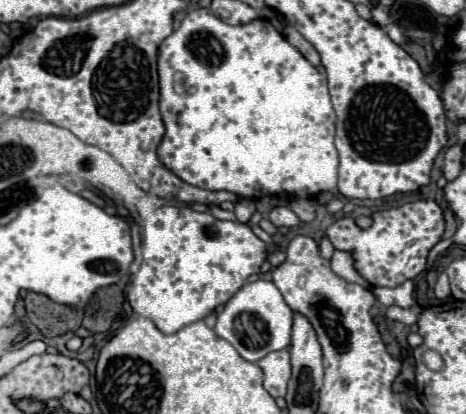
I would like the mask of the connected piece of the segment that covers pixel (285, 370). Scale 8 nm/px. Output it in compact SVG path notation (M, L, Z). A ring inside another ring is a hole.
M275 351L265 355L257 361L257 365L265 373L265 391L271 397L285 397L287 393L287 381L291 377L291 363L289 363L289 351Z

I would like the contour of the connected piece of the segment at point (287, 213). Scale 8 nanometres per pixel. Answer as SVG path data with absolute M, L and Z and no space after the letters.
M275 207L271 213L269 213L269 221L277 227L285 225L285 227L295 227L299 223L297 215L289 209L289 207Z

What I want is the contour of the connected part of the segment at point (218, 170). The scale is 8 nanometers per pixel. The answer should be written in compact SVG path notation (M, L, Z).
M195 9L185 15L181 21L179 29L175 29L161 45L159 45L159 107L161 117L165 123L165 135L163 141L157 149L159 161L175 173L179 179L183 179L189 185L203 187L209 191L231 191L235 195L247 197L247 199L261 199L267 195L277 195L277 193L289 193L291 197L313 197L321 191L333 191L337 187L337 167L339 167L339 157L337 149L333 145L335 139L335 111L329 99L329 89L326 75L322 65L315 67L311 65L281 33L275 31L275 27L265 21L251 21L247 25L227 25L221 19L217 19L211 9Z

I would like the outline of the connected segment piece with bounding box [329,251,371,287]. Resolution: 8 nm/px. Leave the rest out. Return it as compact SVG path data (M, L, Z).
M335 251L333 257L331 257L331 261L329 261L329 265L331 265L331 271L337 273L339 277L343 277L345 281L357 283L357 285L363 285L363 287L371 287L371 285L359 275L359 271L357 271L357 267L355 267L355 259L353 259L353 255L351 255L349 251Z

